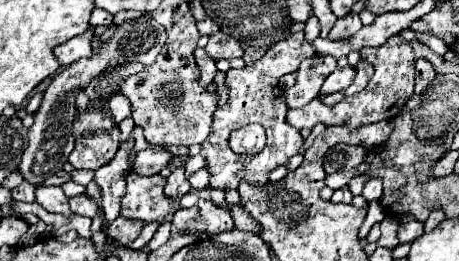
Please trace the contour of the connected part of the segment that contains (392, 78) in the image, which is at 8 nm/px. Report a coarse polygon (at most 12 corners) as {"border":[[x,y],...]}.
{"border":[[398,34],[360,58],[374,76],[336,106],[318,98],[288,122],[360,128],[392,120],[414,94],[414,50]]}

